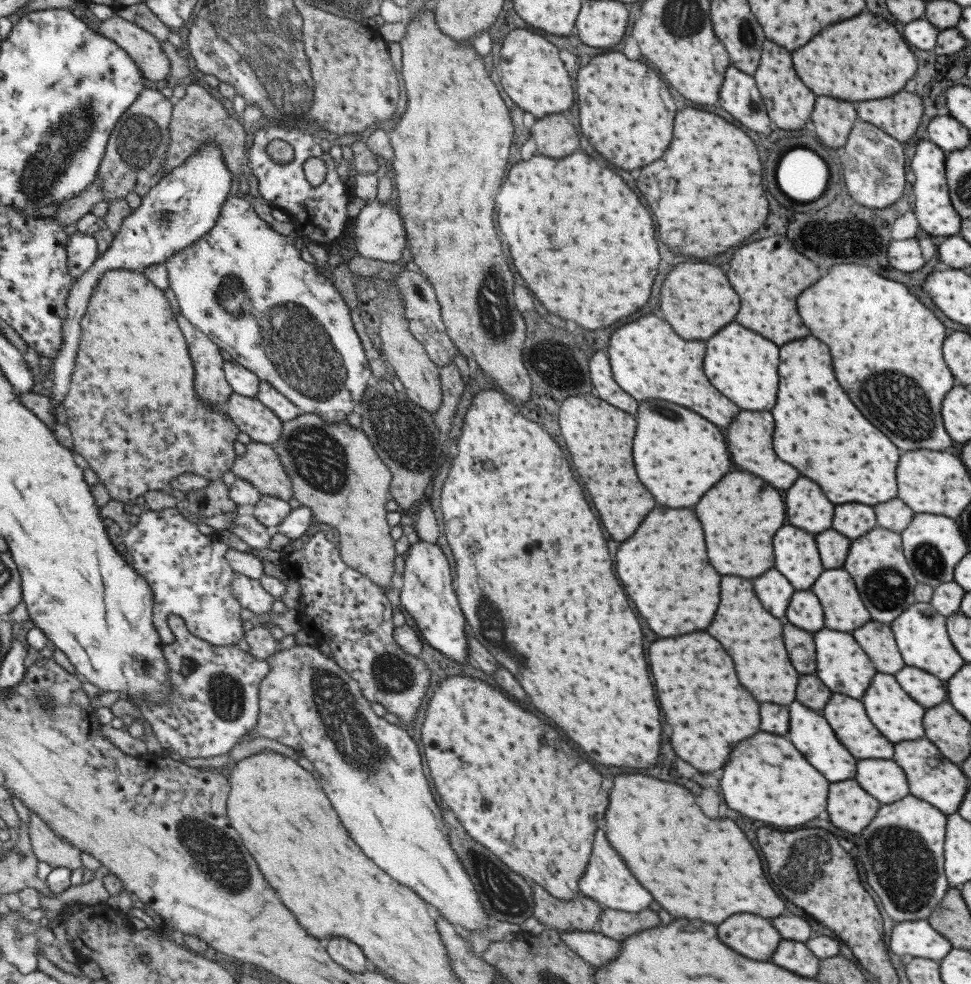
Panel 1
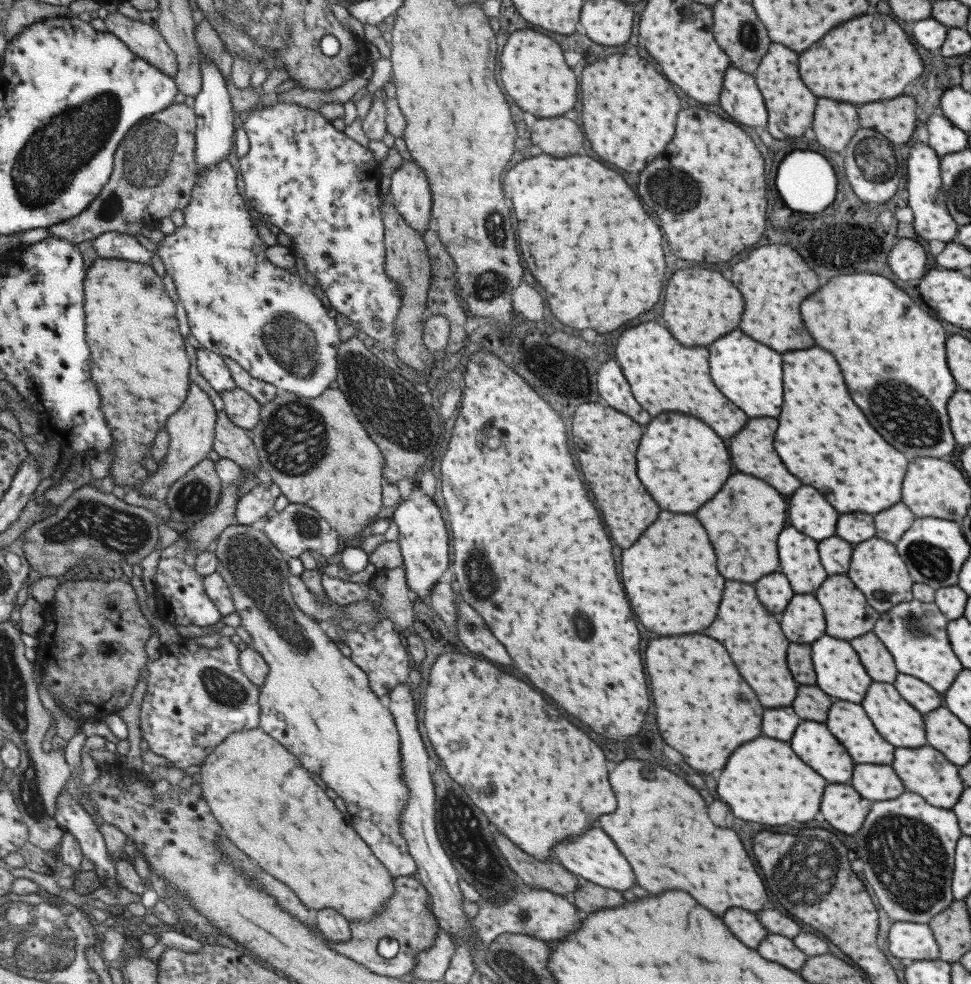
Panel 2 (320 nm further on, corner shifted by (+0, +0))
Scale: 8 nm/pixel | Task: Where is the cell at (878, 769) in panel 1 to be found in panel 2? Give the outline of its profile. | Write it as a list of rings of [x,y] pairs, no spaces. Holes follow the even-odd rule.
[[[857,764],[851,786],[865,800],[891,800],[903,792],[899,778],[885,764]]]

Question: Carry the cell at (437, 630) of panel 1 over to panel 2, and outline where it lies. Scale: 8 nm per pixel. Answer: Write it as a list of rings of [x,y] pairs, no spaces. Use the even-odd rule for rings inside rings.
[[[413,483],[407,498],[400,500],[397,507],[391,509],[387,516],[397,525],[396,541],[402,554],[402,567],[405,569],[407,586],[416,594],[417,599],[422,601],[423,596],[427,596],[430,588],[439,580],[441,572],[449,566],[449,560],[447,560],[449,538],[447,538],[443,520],[439,516],[439,510],[435,508],[433,500],[421,490],[421,487]]]

